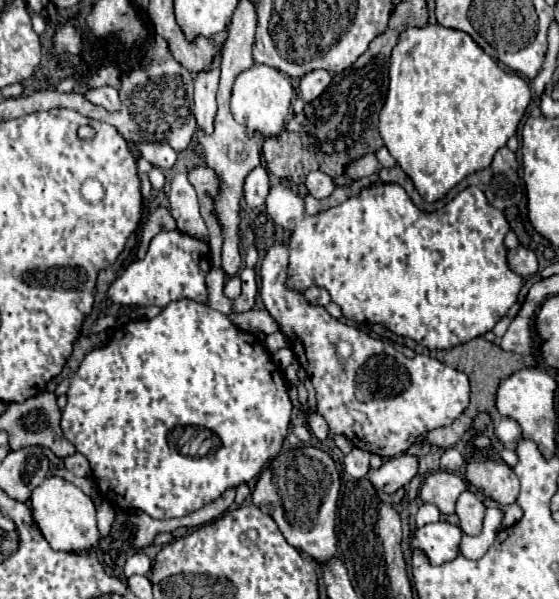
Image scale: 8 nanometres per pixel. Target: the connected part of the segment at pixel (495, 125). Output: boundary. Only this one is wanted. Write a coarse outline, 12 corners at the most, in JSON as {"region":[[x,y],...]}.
{"region":[[408,28],[378,130],[424,202],[490,166],[530,88]]}

